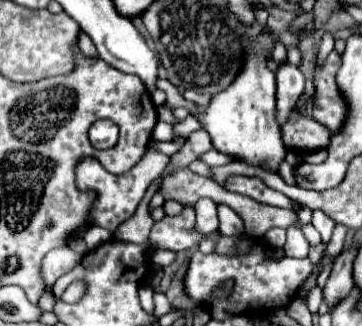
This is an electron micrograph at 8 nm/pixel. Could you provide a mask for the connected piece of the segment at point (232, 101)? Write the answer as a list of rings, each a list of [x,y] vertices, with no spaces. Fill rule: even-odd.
[[[265,27],[265,33],[255,39],[255,43],[247,49],[245,65],[241,73],[235,77],[233,85],[217,95],[211,97],[207,109],[201,113],[195,103],[187,101],[179,91],[167,81],[159,79],[157,87],[167,93],[167,105],[171,109],[185,107],[209,133],[211,143],[217,151],[225,153],[227,157],[233,157],[235,161],[247,163],[251,167],[261,167],[265,171],[277,173],[279,165],[283,163],[287,149],[281,141],[281,127],[277,123],[277,107],[275,107],[275,73],[267,69],[265,59],[271,55],[273,43],[277,41],[275,35],[271,35],[269,27]]]

